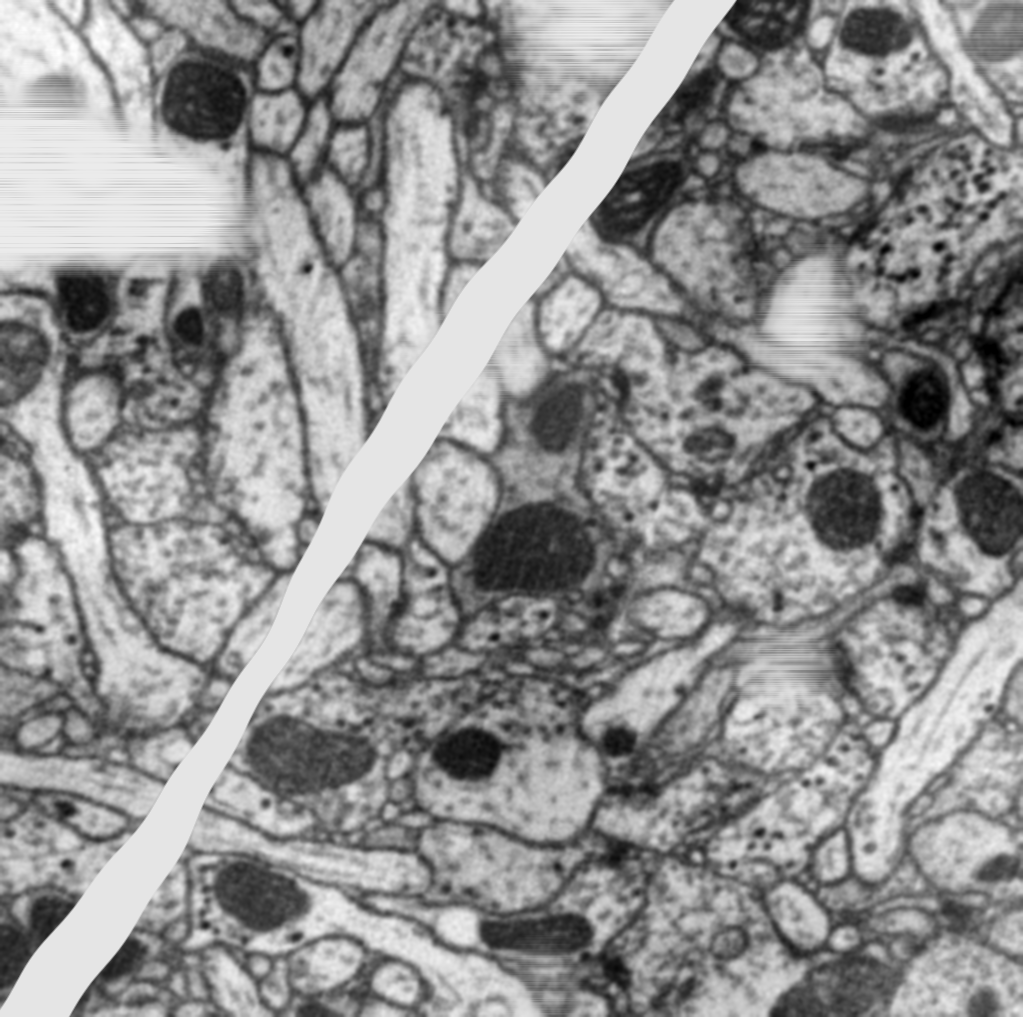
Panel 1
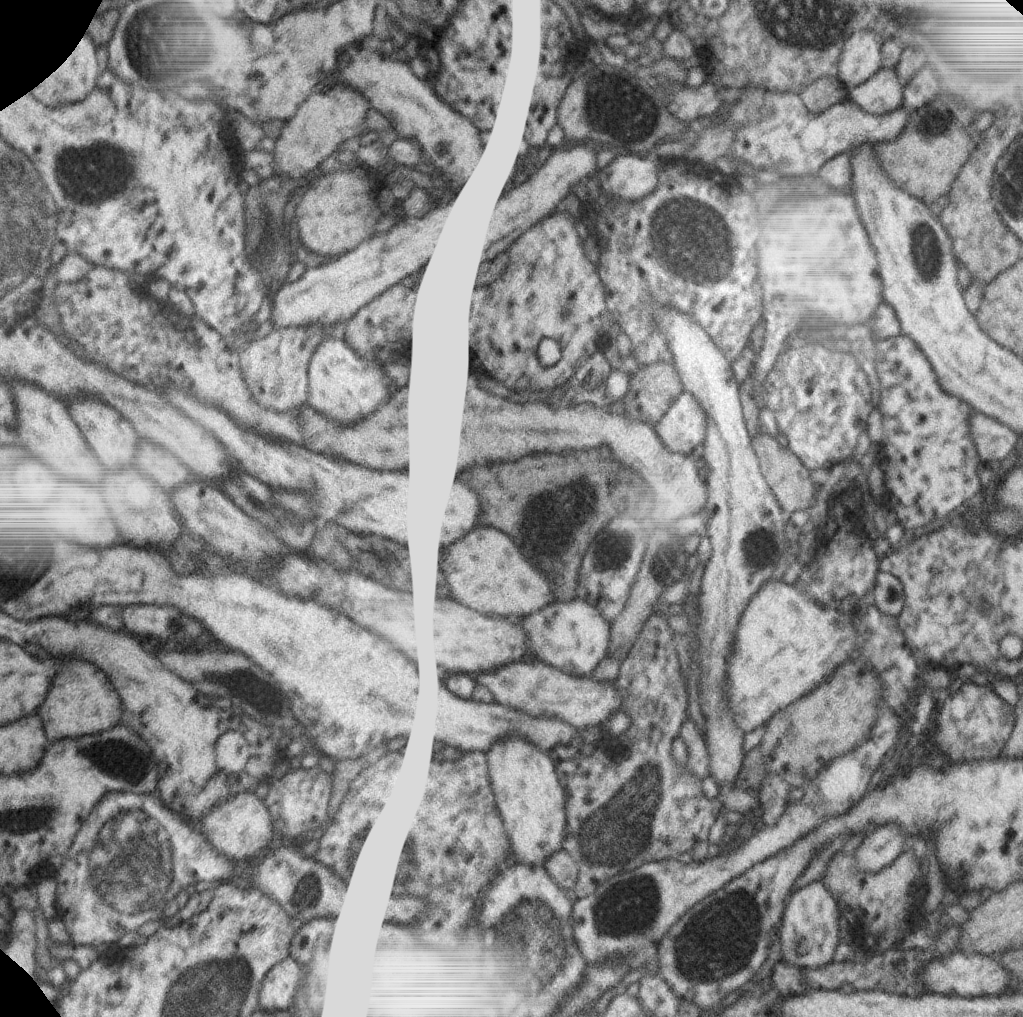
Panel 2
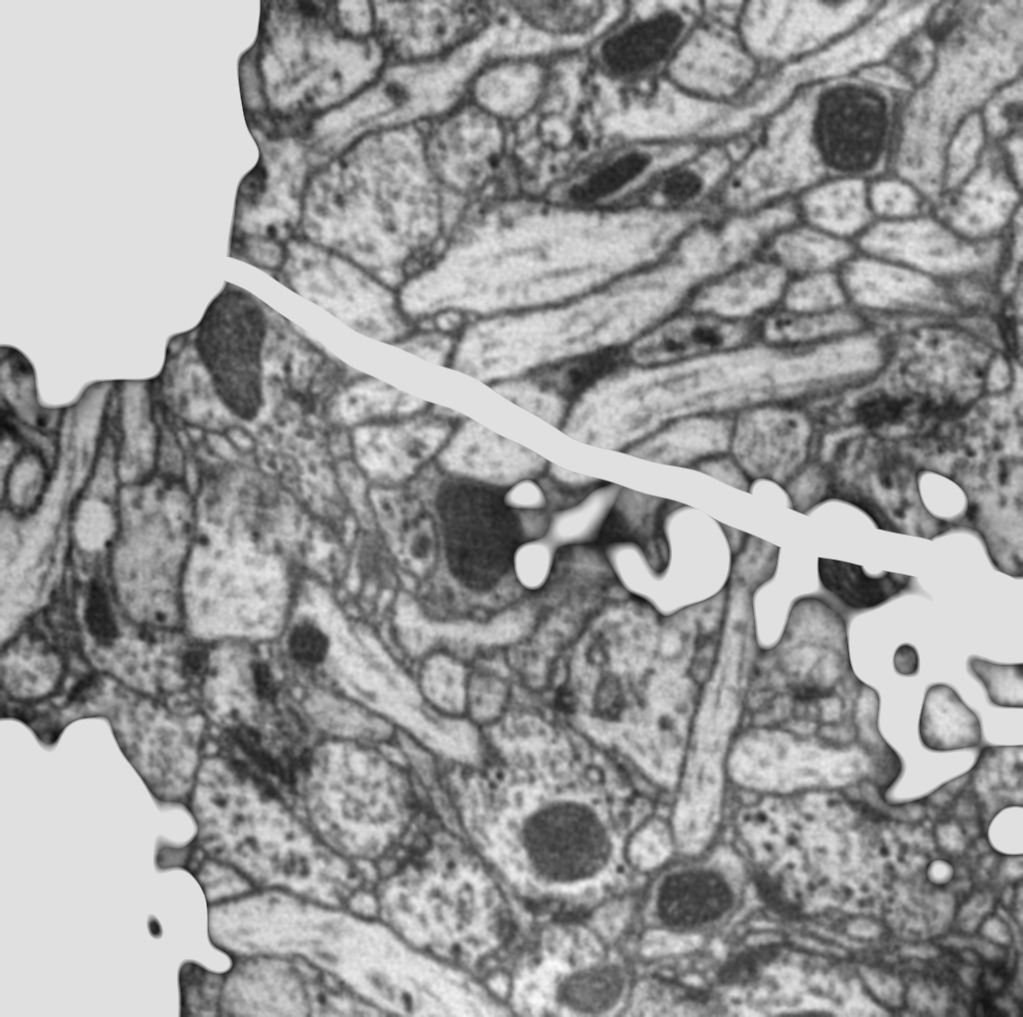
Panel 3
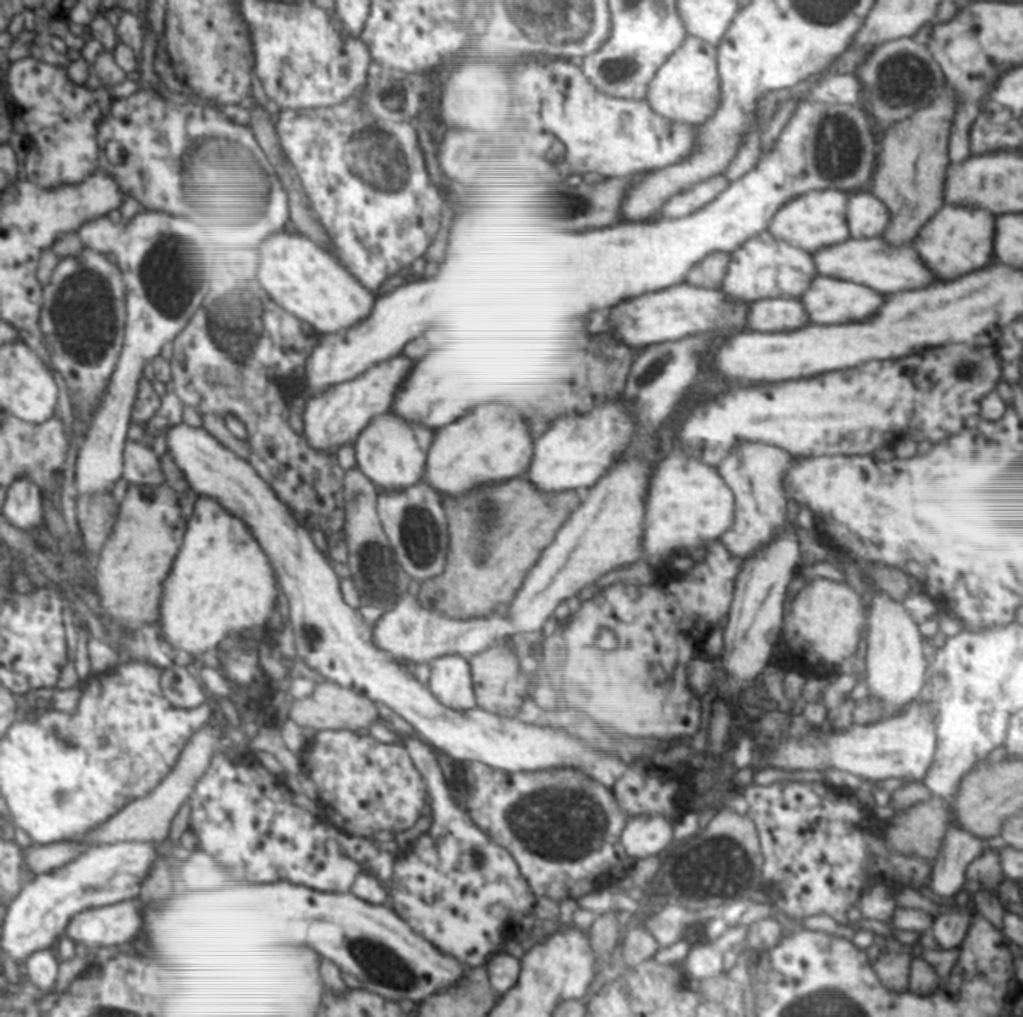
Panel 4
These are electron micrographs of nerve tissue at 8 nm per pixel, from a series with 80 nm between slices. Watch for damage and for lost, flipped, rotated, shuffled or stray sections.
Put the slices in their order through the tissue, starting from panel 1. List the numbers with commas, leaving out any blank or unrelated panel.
1, 3, 2, 4

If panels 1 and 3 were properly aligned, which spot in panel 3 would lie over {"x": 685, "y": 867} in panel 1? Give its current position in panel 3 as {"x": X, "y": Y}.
{"x": 195, "y": 737}

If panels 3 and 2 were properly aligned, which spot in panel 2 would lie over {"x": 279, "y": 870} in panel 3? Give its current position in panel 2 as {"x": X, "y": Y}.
{"x": 929, "y": 401}

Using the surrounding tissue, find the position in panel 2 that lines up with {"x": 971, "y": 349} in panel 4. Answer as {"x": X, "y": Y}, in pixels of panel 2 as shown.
{"x": 51, "y": 320}

